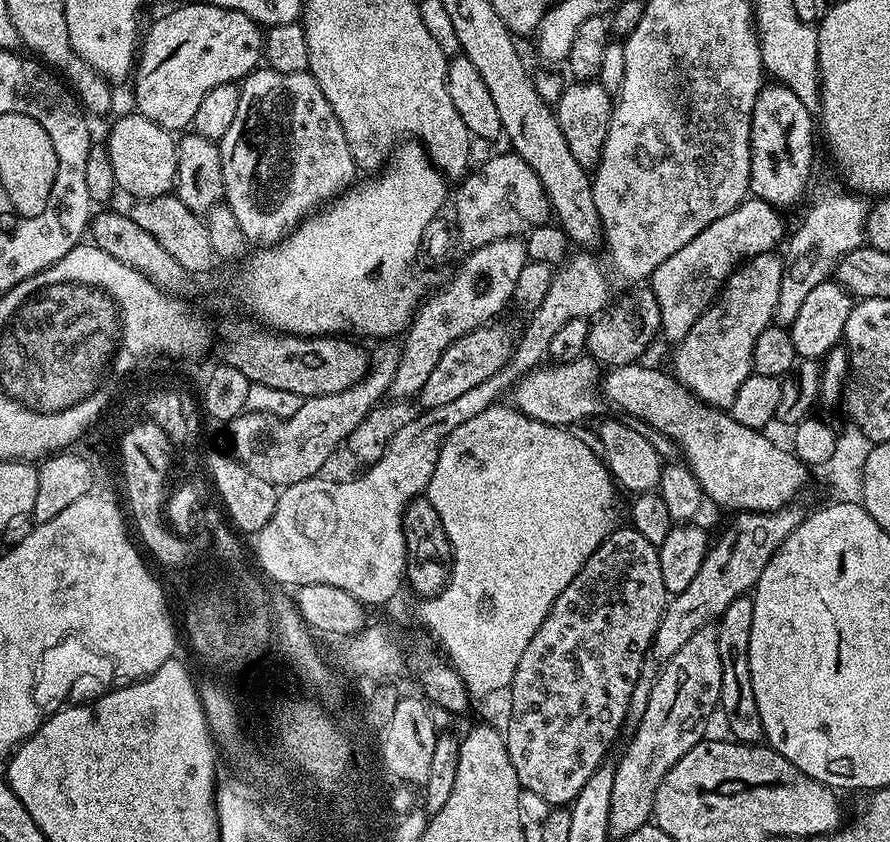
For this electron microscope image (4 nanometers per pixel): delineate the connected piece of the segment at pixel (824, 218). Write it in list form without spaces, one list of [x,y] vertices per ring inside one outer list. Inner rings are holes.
[[[840,188],[822,189],[817,194],[816,201],[809,206],[804,221],[797,226],[796,233],[787,237],[786,245],[788,244],[792,253],[786,256],[782,290],[778,290],[778,306],[774,317],[777,325],[791,326],[798,309],[802,307],[802,302],[806,302],[806,297],[812,293],[814,286],[829,279],[838,261],[850,254],[850,250],[865,243],[864,227],[870,207],[869,201],[863,195]]]

